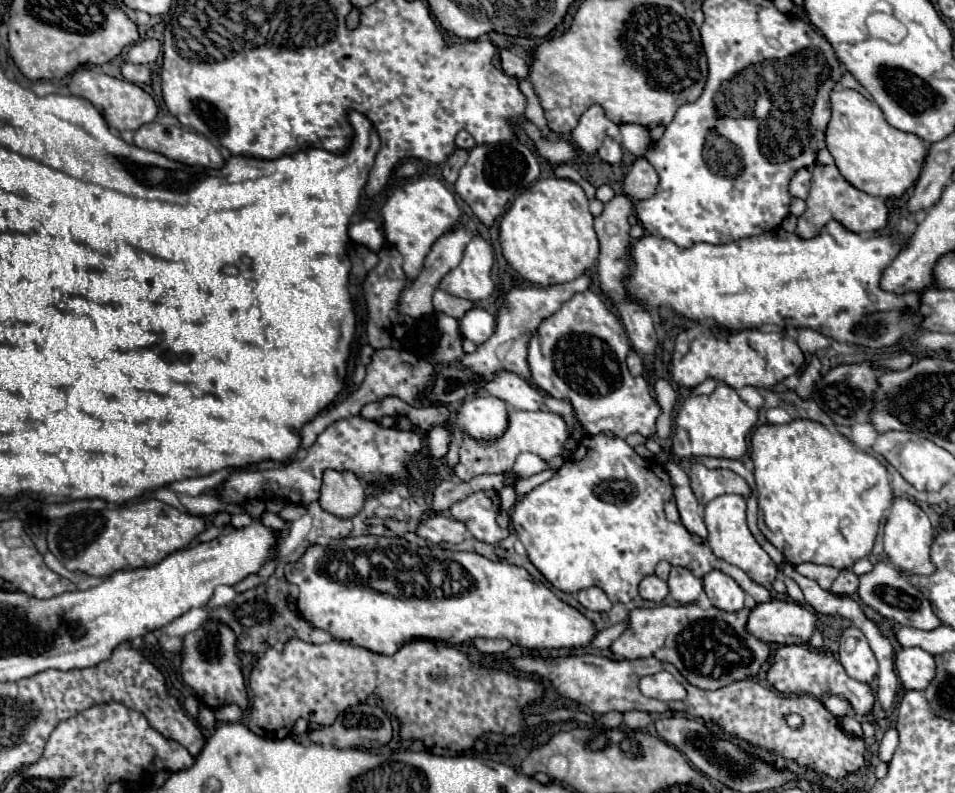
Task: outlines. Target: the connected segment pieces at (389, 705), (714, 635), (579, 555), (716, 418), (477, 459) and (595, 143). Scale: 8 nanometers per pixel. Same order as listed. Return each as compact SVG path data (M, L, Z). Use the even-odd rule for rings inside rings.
M291 639L283 651L269 649L253 667L249 675L249 687L253 691L253 707L249 729L263 739L285 739L289 737L295 721L303 717L313 727L331 725L339 713L347 707L365 701L369 695L381 697L385 709L395 715L401 723L401 739L419 739L433 755L457 757L473 749L475 739L487 733L513 735L521 729L523 709L543 697L545 687L535 679L523 679L493 667L475 667L465 653L439 645L427 639L405 643L395 655L379 655L351 643L331 641L325 645L305 643Z
M663 605L653 609L633 609L627 631L613 641L611 651L617 659L655 657L675 665L675 669L695 687L721 689L735 681L757 677L759 669L769 659L773 645L757 639L745 627L751 607L737 613L727 613L717 607L701 609L691 605Z
M583 437L579 447L571 453L571 457L557 469L555 477L537 485L531 493L521 497L515 503L511 525L523 545L527 547L527 555L531 563L545 575L545 579L563 593L579 593L587 587L601 587L613 603L629 603L637 597L637 585L645 575L653 575L655 565L665 559L671 565L685 567L693 571L693 575L703 577L714 569L731 575L737 585L749 593L757 603L765 603L771 597L769 589L757 585L749 579L745 571L727 561L717 558L707 543L695 543L691 533L681 523L667 521L663 507L673 495L673 487L669 483L669 475L663 465L653 459L639 457L633 447L627 445L621 437Z
M719 383L711 395L691 395L675 415L671 451L677 457L725 457L741 459L747 451L747 433L757 423L757 411L741 401L737 391Z
M513 409L509 413L509 429L505 431L505 435L501 439L481 445L481 443L475 443L471 437L463 437L461 447L459 447L461 461L453 471L461 481L469 481L483 473L489 473L489 475L507 473L513 467L519 453L535 453L541 459L549 461L549 459L561 455L565 441L567 441L567 425L559 415L549 413L549 411L517 411L517 409Z
M599 105L589 107L581 119L579 125L571 131L571 143L587 153L587 155L595 155L603 143L605 137L615 137L619 135L619 127L609 121L603 113L603 109Z

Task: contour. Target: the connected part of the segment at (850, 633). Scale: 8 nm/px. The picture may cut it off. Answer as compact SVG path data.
M849 627L839 639L839 661L849 677L859 683L871 683L877 677L877 659L865 639L865 635Z

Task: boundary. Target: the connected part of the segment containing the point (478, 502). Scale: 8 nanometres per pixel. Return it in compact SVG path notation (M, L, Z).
M475 491L467 495L463 501L457 501L449 507L453 519L465 523L467 531L481 543L499 543L509 531L501 529L495 521L499 513L501 501L497 491Z

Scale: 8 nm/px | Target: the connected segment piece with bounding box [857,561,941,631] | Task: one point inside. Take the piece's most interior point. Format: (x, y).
(886, 590)

